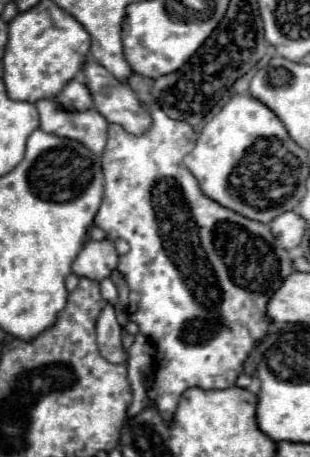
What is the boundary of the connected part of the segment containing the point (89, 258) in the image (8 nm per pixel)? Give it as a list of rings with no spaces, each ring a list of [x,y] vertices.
[[[100,240],[100,242],[86,242],[84,248],[80,250],[78,258],[72,264],[72,272],[76,276],[84,276],[90,280],[104,280],[108,278],[116,266],[118,266],[118,252],[114,248],[112,240]]]

